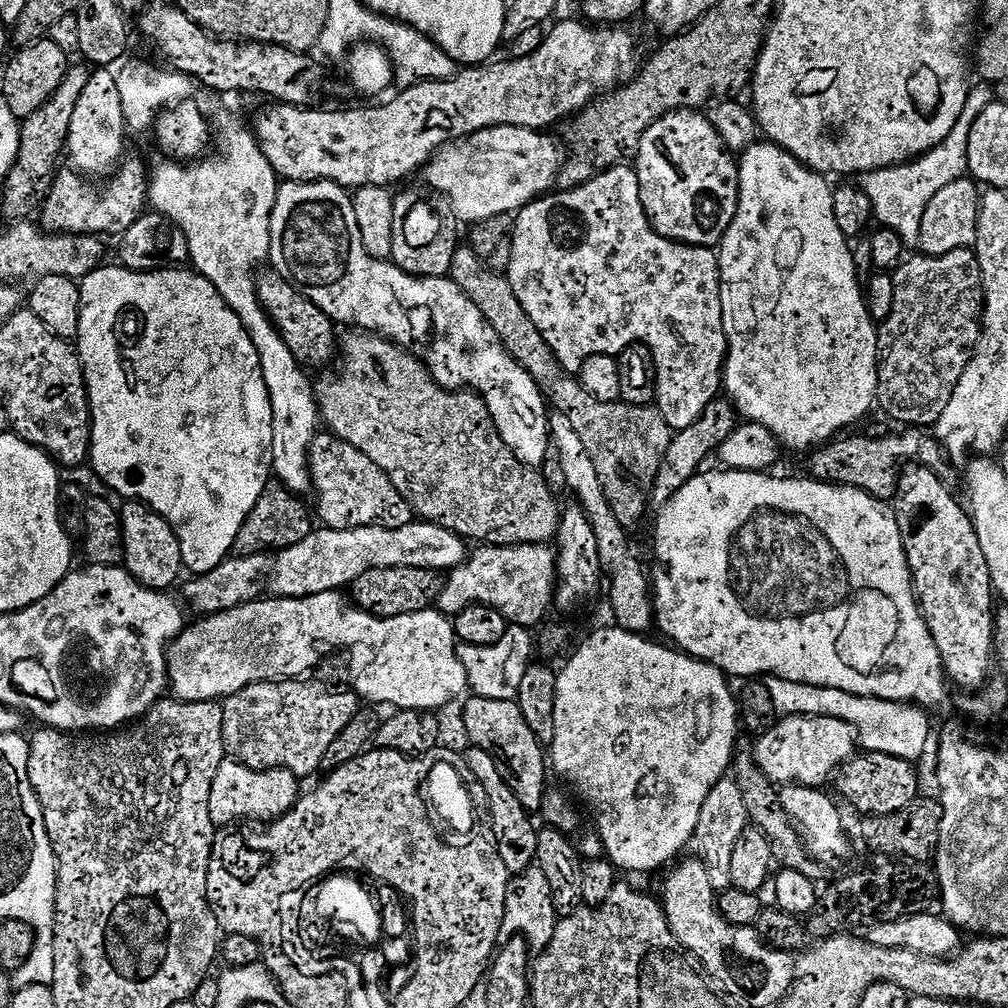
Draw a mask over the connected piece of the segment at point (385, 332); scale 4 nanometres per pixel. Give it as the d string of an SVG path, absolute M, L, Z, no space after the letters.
M329 180L281 183L278 194L276 195L274 214L270 220L270 238L272 239L271 267L278 275L288 280L314 306L320 307L337 325L353 324L351 326L353 329L365 334L382 336L385 340L391 340L393 344L398 345L400 348L405 348L407 352L411 352L414 356L417 356L420 352L428 352L430 356L426 356L426 358L432 360L432 364L428 368L434 368L434 375L432 377L443 388L449 390L471 390L480 395L490 410L490 418L494 418L494 422L498 426L498 434L502 434L502 442L506 442L506 446L510 446L513 454L527 468L539 469L543 465L546 458L546 450L550 447L550 433L548 431L549 409L546 407L545 398L540 392L540 387L534 382L534 378L530 378L530 374L526 370L522 370L522 366L518 366L518 362L514 362L511 354L504 349L504 344L498 338L498 334L494 334L494 326L490 326L490 322L486 322L482 310L478 310L478 306L474 306L474 302L470 302L470 298L453 280L442 276L438 278L411 276L387 260L370 258L370 254L366 254L366 246L362 246L362 230L358 230L358 218L354 218L352 196L345 189L341 188L339 184L335 184Z

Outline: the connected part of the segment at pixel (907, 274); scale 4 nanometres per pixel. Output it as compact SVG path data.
M972 248L954 250L950 254L942 254L941 256L915 255L909 255L904 263L891 273L891 278L894 282L894 306L890 310L890 318L883 320L878 328L880 362L876 366L876 373L878 374L876 398L878 408L881 408L890 419L904 424L900 426L911 426L916 430L925 430L924 428L931 429L938 422L938 418L942 418L942 410L946 410L946 406L950 403L950 398L954 394L966 366L972 361L972 353L975 352L977 344L980 343L980 333L984 318L984 279L982 278L980 263Z

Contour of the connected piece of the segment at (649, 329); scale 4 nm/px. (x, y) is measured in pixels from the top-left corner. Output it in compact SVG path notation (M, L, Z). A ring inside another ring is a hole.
M632 166L607 168L590 182L568 192L557 191L555 194L537 198L531 204L515 213L516 228L513 231L513 253L510 254L506 271L510 286L514 290L514 298L522 302L522 310L530 314L530 322L538 326L538 334L546 338L546 342L554 350L554 358L568 372L579 373L586 358L594 358L594 354L606 354L617 357L632 345L644 345L654 354L654 366L658 370L660 391L655 407L660 409L662 418L671 426L673 433L686 430L690 422L698 422L702 410L710 406L721 395L724 382L724 363L728 361L728 339L724 333L722 316L722 286L720 285L720 257L711 248L695 248L693 244L677 244L675 240L667 240L653 230L648 215L644 213L642 198L638 190L636 169Z

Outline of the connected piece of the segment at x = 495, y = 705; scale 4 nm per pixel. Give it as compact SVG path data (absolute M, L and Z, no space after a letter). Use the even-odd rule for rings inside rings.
M472 694L463 704L464 732L472 739L471 743L486 750L486 754L490 754L494 762L498 762L502 778L506 778L506 786L514 790L518 802L522 802L527 812L539 813L546 791L544 783L547 782L548 776L550 777L550 768L546 763L545 745L540 744L534 736L534 731L530 730L517 701L499 701L498 698L484 698Z

